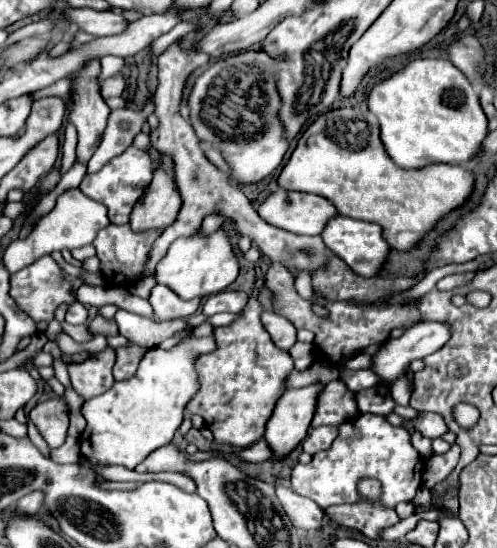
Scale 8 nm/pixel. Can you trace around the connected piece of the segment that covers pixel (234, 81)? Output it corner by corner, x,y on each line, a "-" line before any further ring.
248,51
240,55
232,55
220,61
210,63
210,67
196,79
196,85
190,93
190,123
202,143
212,145
222,153
222,157
232,167
232,179
240,183
252,183
268,177
280,163
284,153
288,151
288,143
284,137
284,127
276,117
280,107
280,97
276,91
276,61
270,59
262,51

